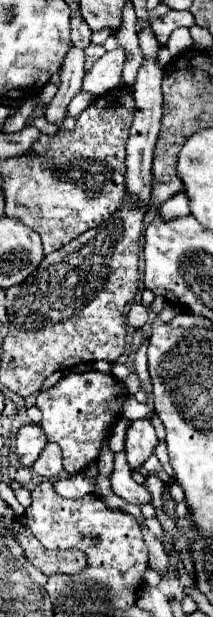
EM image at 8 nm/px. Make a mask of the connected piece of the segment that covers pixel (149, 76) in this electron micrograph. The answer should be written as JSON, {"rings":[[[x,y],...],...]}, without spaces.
{"rings":[[[146,27],[138,31],[140,39],[140,49],[144,55],[144,65],[138,69],[136,83],[134,83],[134,99],[136,99],[136,113],[134,121],[130,127],[130,137],[126,143],[126,187],[132,197],[140,197],[140,203],[148,203],[150,197],[150,173],[152,173],[152,153],[154,153],[154,143],[160,131],[160,119],[162,119],[162,75],[164,69],[158,63],[158,51],[162,49],[158,37],[154,35],[152,27]]]}

